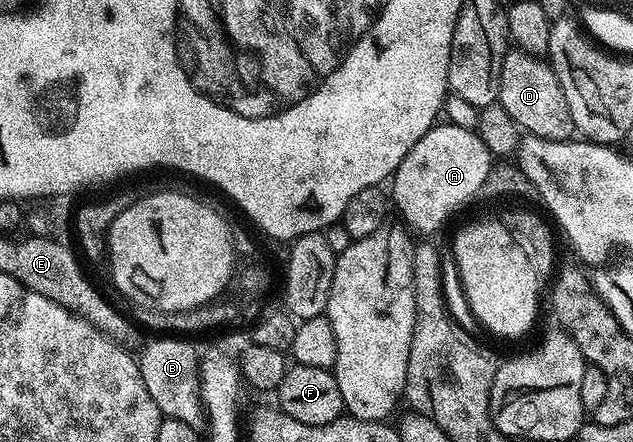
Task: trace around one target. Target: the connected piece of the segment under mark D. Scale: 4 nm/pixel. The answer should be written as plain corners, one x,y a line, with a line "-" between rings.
517,49
507,50
502,62
497,102
509,113
516,127
527,135
553,143
575,138
576,128
572,121
572,109
568,109
568,97
564,97
564,89
560,89
556,73
545,58

